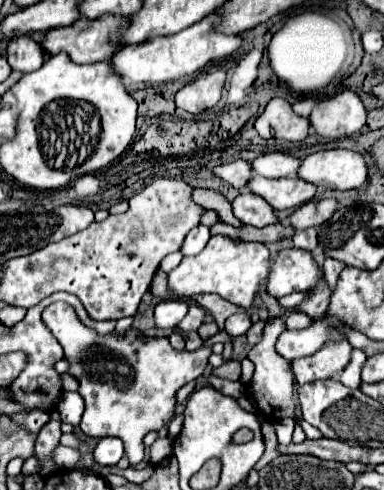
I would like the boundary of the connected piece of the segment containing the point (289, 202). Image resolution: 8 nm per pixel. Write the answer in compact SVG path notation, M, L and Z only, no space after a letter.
M255 175L249 181L249 191L261 195L273 209L295 209L317 195L317 185L295 179L265 179Z

